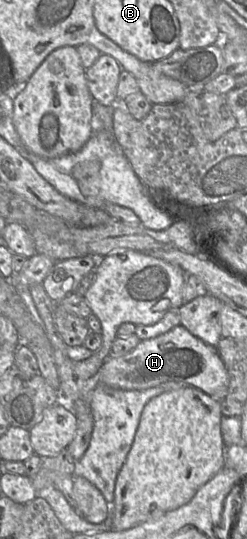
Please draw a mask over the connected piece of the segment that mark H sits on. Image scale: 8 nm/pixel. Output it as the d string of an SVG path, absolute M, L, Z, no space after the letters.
M182 325L154 338L141 340L125 355L110 356L97 374L98 384L121 390L143 390L170 381L191 385L220 403L226 396L229 376L216 347L193 336Z

